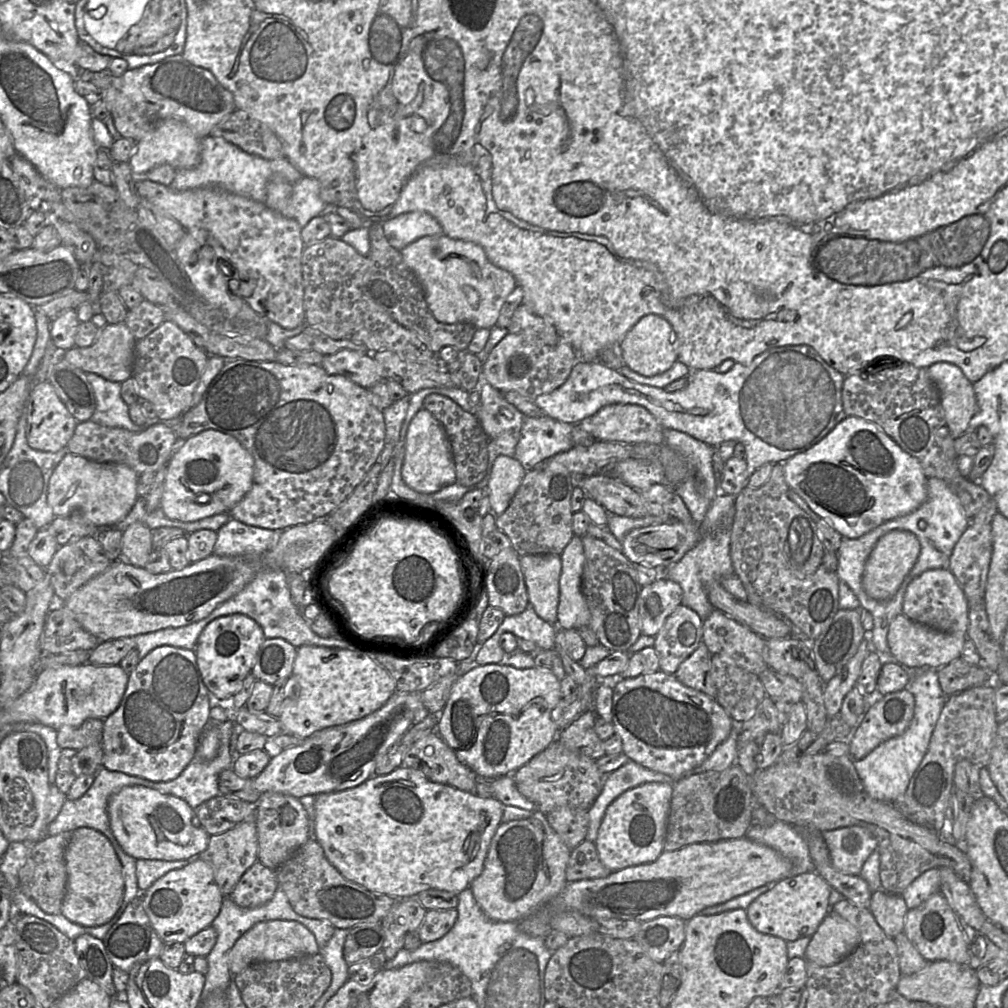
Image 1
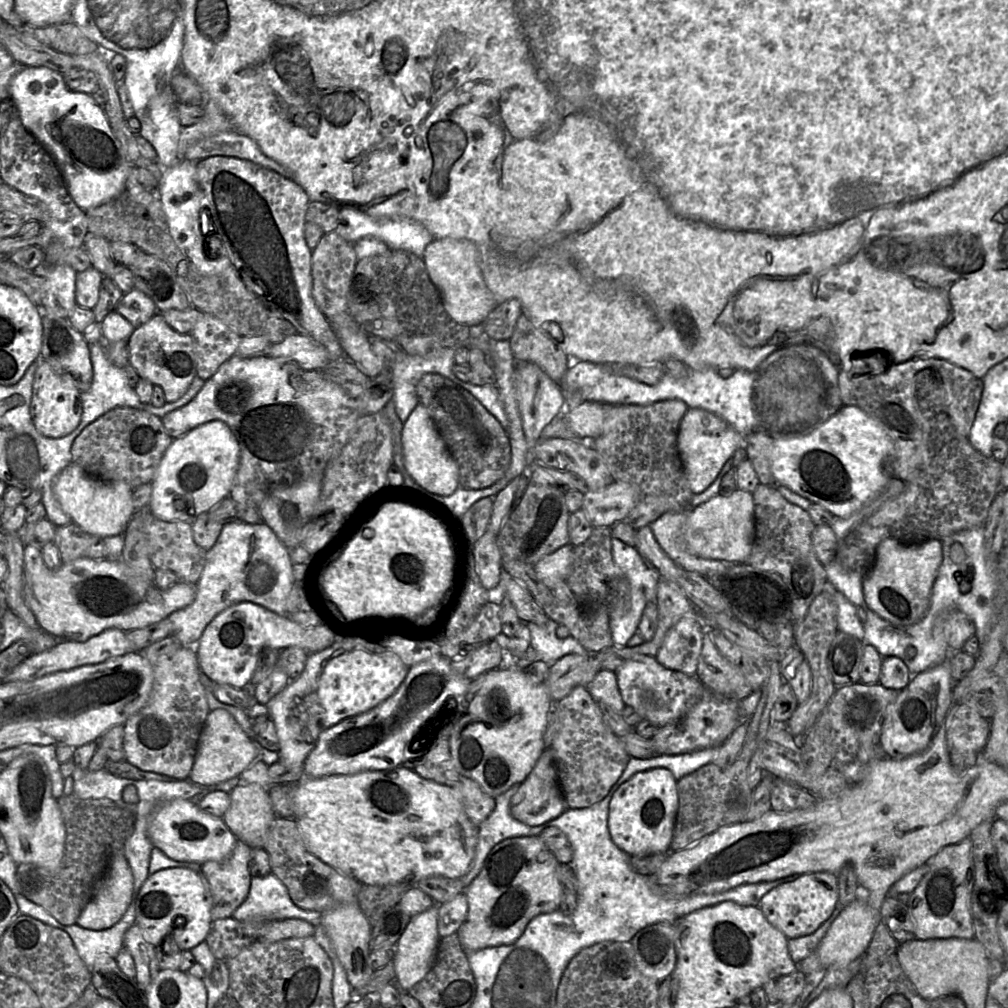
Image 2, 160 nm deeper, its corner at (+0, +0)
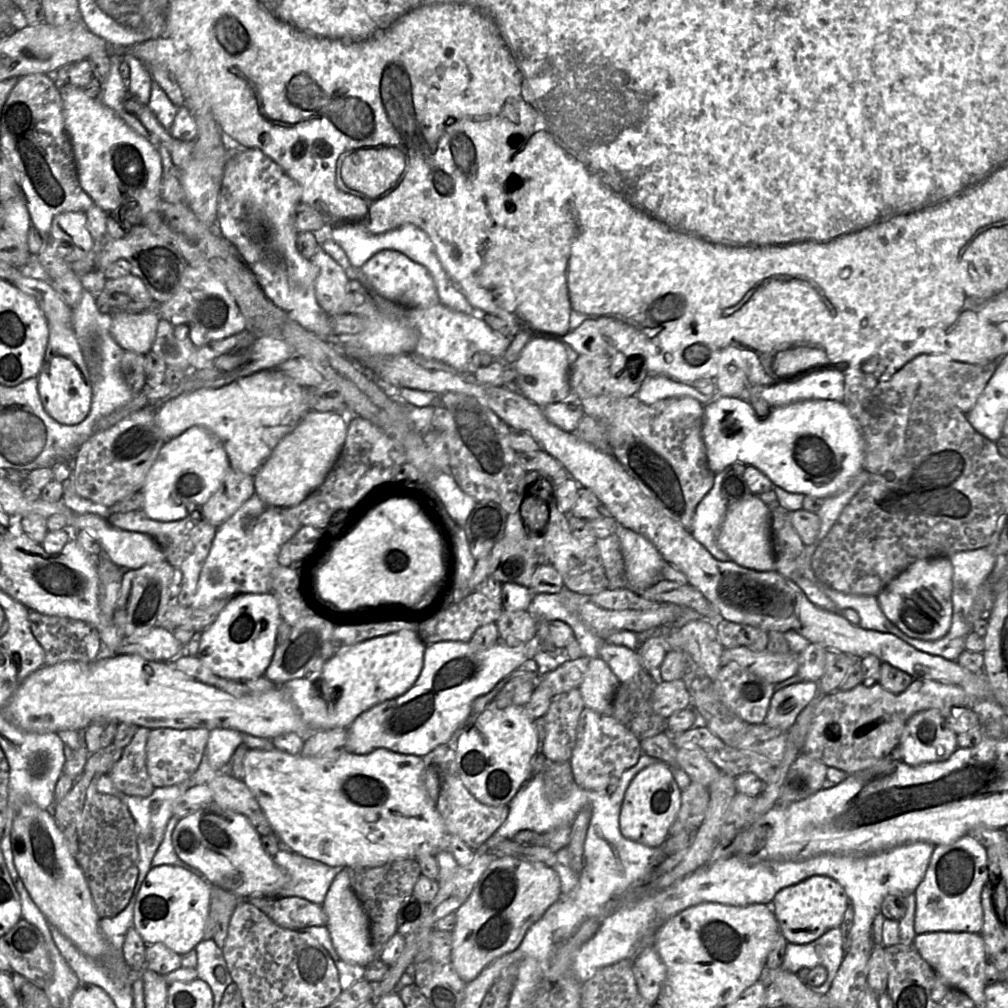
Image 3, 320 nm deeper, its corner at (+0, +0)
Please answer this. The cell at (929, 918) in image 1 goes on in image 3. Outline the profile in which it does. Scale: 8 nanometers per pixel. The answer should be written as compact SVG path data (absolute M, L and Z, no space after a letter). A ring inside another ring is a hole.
M965 835L952 844L936 846L925 876L914 892L915 935L934 932L981 933L981 892L988 882L987 851L976 839Z

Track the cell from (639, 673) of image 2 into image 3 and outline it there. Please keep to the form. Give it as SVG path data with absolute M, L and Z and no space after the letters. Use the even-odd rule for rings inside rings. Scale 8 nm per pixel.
M604 644L598 652L598 657L607 663L620 682L631 679L644 669L638 651L624 646Z

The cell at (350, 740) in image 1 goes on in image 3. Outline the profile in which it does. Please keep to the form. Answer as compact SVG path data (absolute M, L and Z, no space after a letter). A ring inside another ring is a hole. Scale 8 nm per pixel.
M536 635L535 639L516 647L509 647L498 641L485 650L476 649L468 642L460 641L440 641L426 645L423 667L414 685L405 693L382 702L358 716L347 727L344 750L356 755L366 755L377 749L384 749L403 755L425 756L445 744L456 731L469 723L472 704L477 698L489 693L525 661L533 659L540 649Z

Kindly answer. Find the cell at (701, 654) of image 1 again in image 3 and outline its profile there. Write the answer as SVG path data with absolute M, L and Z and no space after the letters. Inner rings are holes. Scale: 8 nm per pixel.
M746 647L725 648L722 666L734 662L741 668L763 678L769 683L779 683L797 674L798 653L776 654L767 651L752 651Z

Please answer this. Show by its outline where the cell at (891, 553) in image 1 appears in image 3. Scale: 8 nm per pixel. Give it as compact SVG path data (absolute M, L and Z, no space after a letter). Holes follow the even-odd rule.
M949 557L921 559L892 580L876 599L885 616L905 635L924 641L938 640L951 626L952 576Z

